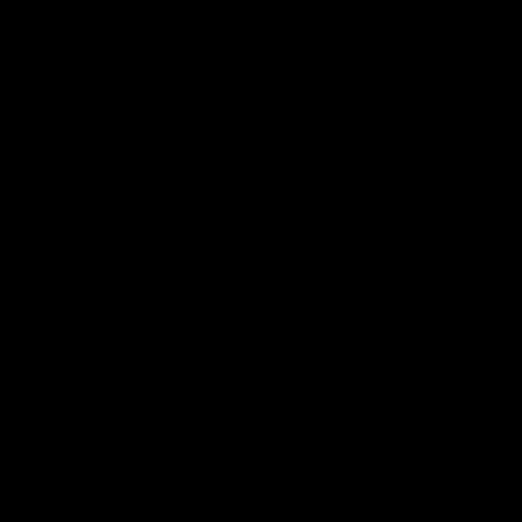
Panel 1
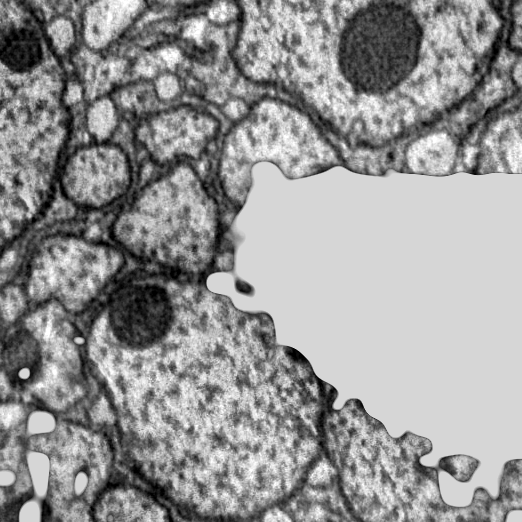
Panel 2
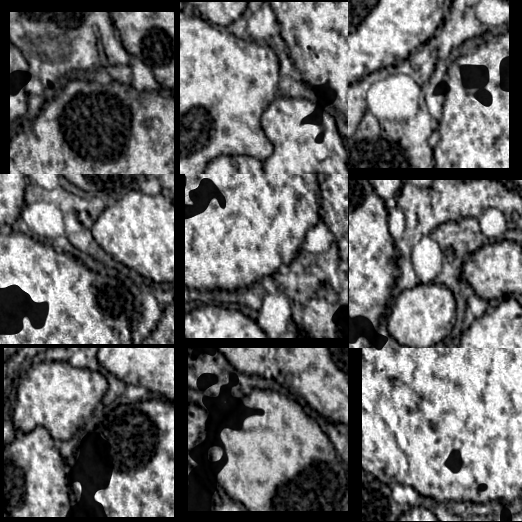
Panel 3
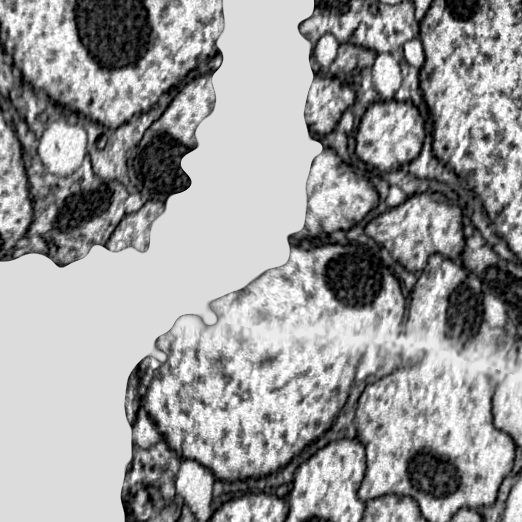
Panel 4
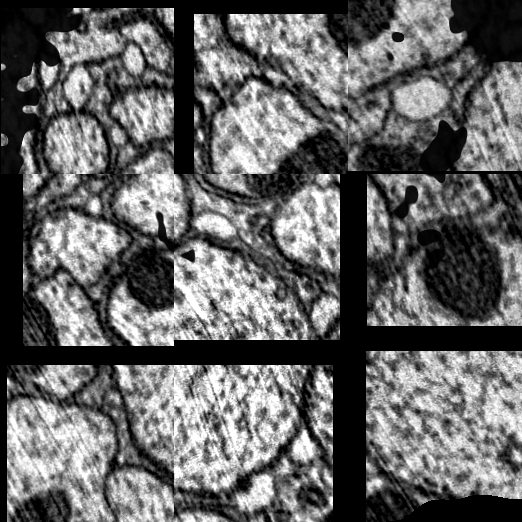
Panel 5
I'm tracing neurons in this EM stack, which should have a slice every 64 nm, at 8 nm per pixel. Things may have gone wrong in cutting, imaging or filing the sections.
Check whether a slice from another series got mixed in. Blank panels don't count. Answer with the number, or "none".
none

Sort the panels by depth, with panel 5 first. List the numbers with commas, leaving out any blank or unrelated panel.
5, 4, 2, 3

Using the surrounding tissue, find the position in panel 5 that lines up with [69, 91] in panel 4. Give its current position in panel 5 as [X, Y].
[410, 55]

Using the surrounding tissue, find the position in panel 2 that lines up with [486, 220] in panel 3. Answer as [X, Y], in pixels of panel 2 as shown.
[163, 82]

